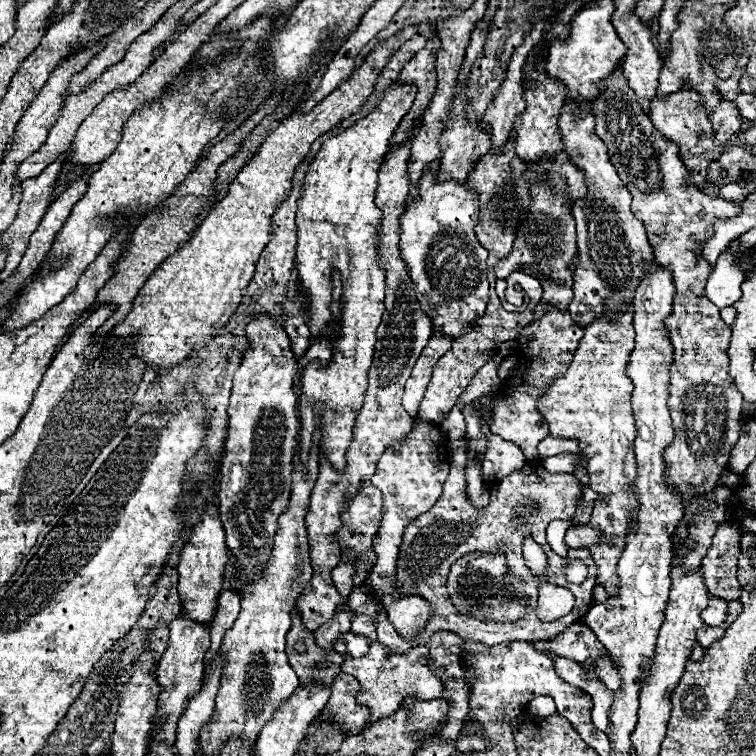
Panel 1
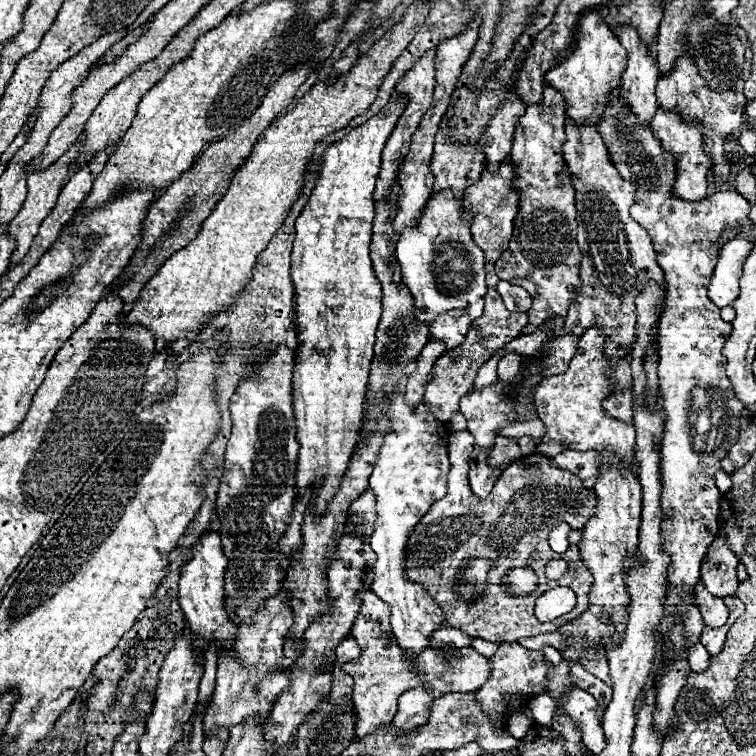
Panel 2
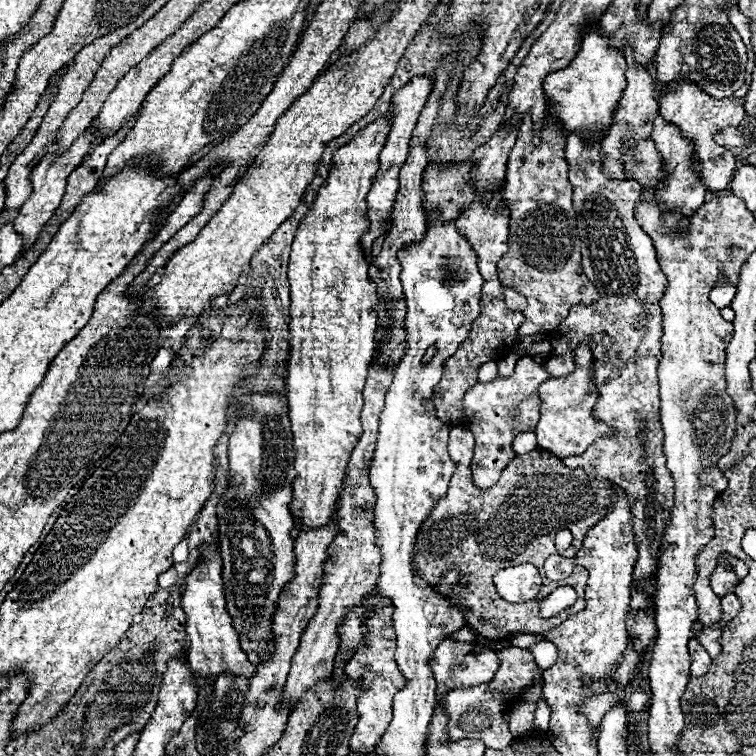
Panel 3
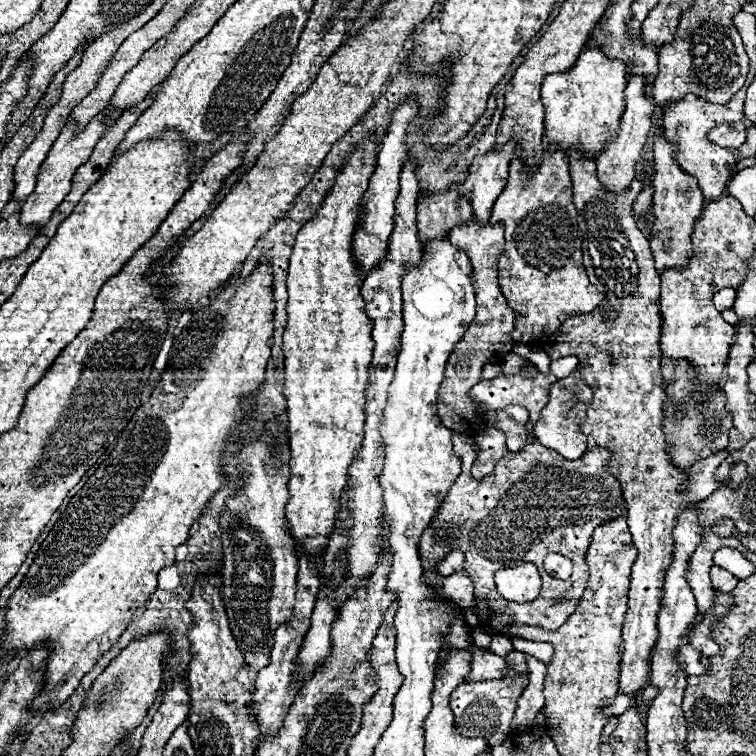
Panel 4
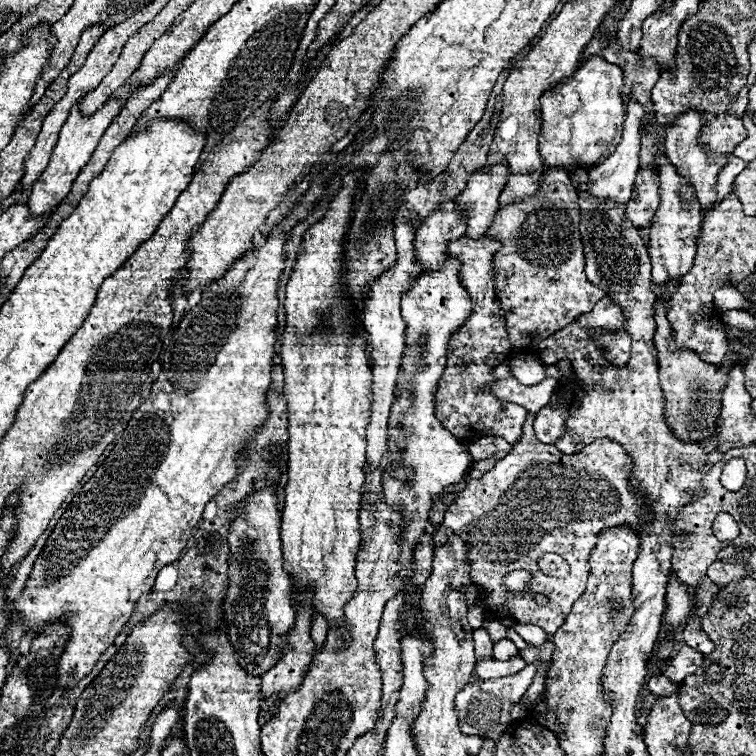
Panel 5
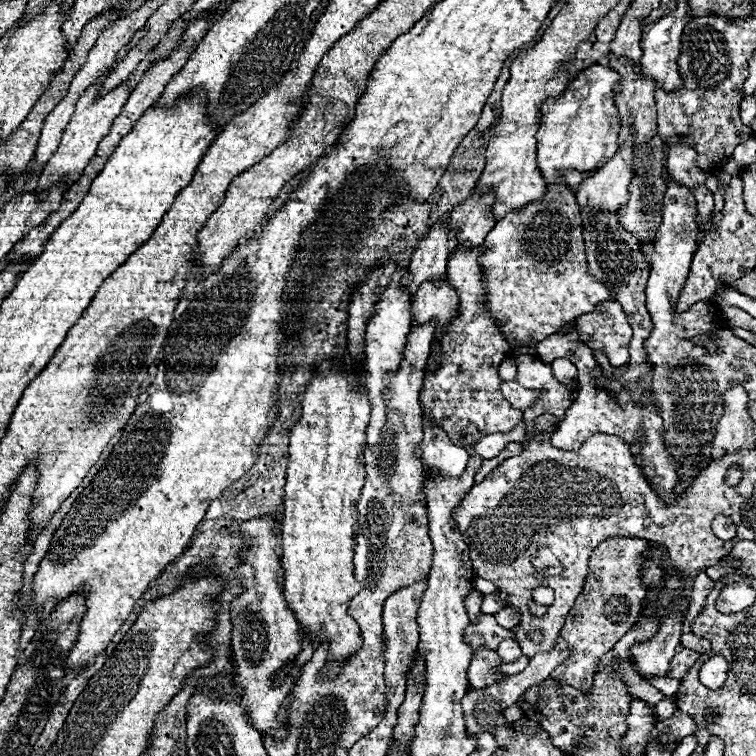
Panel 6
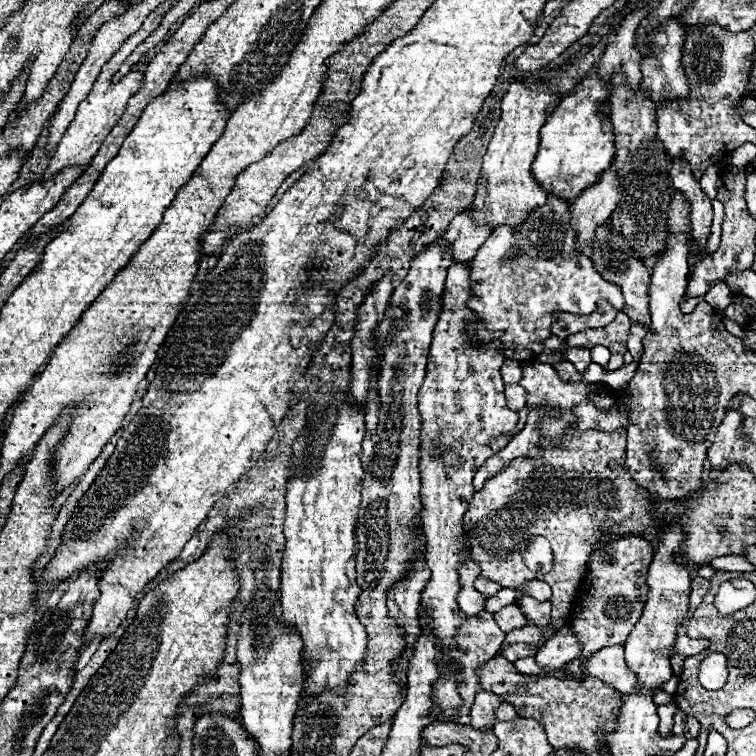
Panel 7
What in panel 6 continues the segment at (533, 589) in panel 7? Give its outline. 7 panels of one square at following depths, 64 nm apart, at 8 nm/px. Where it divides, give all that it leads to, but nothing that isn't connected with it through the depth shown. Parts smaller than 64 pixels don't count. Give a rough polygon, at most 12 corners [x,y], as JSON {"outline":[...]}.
{"outline":[[534,588],[532,598],[538,604],[554,600],[550,588]]}

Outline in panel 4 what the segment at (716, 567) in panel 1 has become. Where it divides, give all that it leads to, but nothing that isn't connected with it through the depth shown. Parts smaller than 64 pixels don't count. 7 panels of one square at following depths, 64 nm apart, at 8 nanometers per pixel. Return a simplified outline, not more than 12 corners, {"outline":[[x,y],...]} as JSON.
{"outline":[[720,566],[710,568],[712,588],[716,592],[734,590],[738,578]]}

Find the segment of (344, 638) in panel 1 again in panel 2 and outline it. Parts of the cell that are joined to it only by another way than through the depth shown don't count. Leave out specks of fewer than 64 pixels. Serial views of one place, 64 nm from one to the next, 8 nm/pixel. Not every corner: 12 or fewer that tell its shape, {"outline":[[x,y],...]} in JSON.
{"outline":[[348,638],[336,646],[336,662],[360,657],[360,646]]}

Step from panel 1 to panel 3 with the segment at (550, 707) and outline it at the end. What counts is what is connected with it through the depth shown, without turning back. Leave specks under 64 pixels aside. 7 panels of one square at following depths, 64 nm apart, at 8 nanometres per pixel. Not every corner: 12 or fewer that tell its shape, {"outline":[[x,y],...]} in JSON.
{"outline":[[543,698],[535,712],[535,729],[547,731],[550,721],[550,708]]}

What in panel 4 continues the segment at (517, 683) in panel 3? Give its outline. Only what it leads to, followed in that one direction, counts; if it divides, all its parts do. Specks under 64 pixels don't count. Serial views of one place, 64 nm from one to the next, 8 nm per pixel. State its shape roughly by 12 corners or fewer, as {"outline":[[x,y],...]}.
{"outline":[[510,652],[506,656],[512,670],[506,676],[526,672],[526,654]]}

